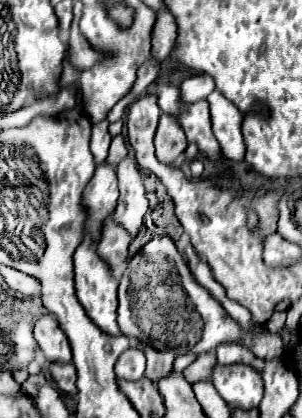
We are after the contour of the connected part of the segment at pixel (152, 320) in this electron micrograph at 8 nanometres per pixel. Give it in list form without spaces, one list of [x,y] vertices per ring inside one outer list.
[[[146,247],[138,251],[122,273],[118,287],[118,327],[120,331],[156,351],[184,353],[208,353],[220,343],[238,341],[244,343],[260,359],[282,357],[282,339],[274,333],[258,337],[258,341],[246,341],[242,327],[230,319],[224,307],[194,281],[182,253],[148,253]]]

